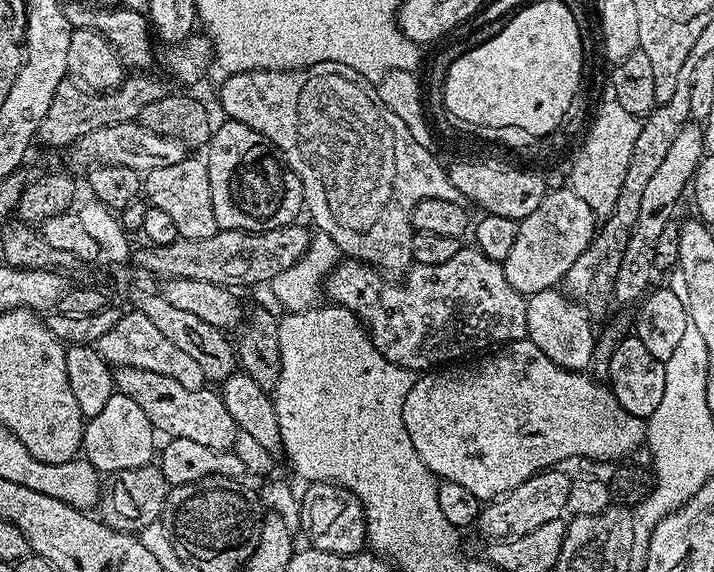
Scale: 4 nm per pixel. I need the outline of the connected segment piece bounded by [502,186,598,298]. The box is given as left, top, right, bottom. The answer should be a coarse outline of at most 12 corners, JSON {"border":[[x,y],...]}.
{"border":[[564,186],[549,191],[504,259],[524,297],[555,289],[598,217]]}

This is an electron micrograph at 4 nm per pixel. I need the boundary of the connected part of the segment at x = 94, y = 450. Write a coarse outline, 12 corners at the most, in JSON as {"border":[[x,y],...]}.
{"border":[[113,392],[87,417],[83,459],[101,474],[153,463],[158,433]]}

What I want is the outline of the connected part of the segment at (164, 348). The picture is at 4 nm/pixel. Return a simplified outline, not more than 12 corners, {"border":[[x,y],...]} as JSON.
{"border":[[121,315],[94,347],[116,368],[164,374],[187,389],[202,370],[144,316]]}

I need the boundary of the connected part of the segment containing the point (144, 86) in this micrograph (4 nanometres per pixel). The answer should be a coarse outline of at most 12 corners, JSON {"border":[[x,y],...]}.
{"border":[[129,75],[110,92],[60,84],[39,143],[64,150],[102,126],[135,121],[162,95]]}

